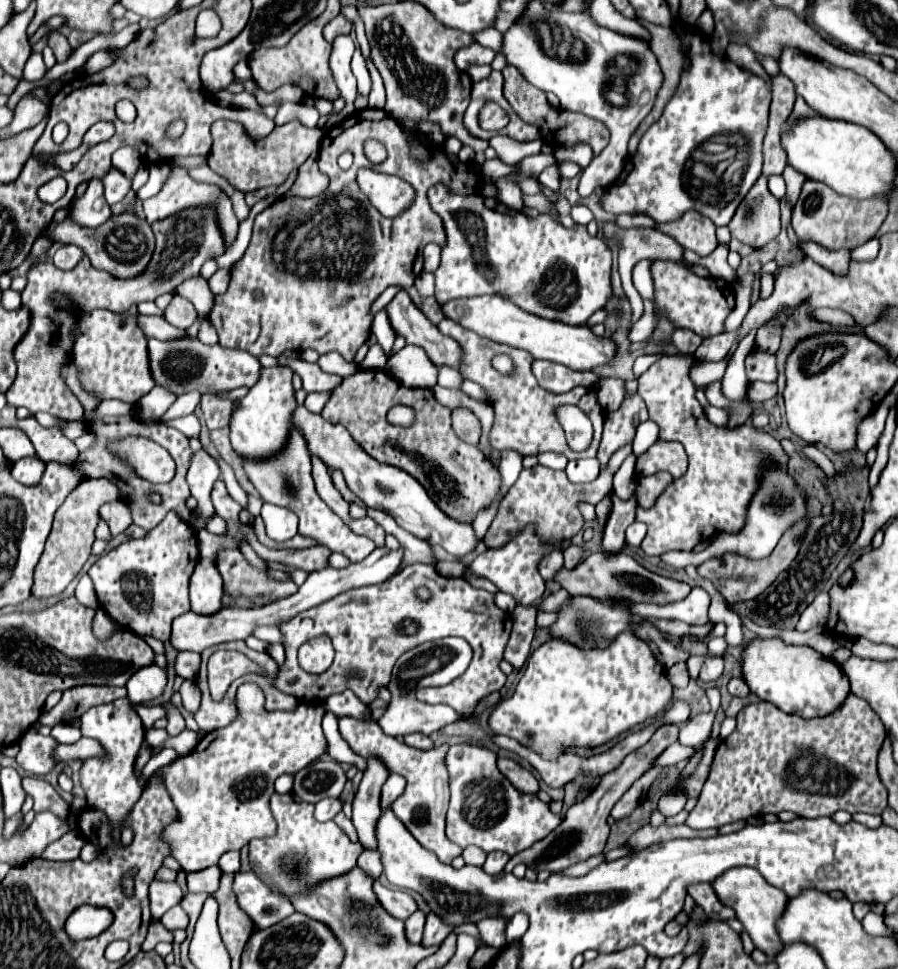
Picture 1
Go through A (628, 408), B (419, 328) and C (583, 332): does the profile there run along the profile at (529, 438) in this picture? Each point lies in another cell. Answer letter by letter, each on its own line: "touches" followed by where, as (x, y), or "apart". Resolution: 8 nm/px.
A: touches (601, 434)
B: touches (451, 338)
C: touches (489, 338)

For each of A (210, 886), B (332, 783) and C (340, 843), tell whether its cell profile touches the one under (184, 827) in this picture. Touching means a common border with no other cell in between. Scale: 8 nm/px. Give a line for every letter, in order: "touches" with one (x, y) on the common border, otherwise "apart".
A: touches (203, 868)
B: touches (309, 764)
C: touches (274, 822)

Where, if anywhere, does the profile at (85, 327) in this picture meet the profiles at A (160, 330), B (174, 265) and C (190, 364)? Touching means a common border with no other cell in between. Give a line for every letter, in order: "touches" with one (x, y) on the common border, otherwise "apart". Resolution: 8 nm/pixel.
A: touches (139, 327)
B: touches (77, 323)
C: touches (148, 363)

